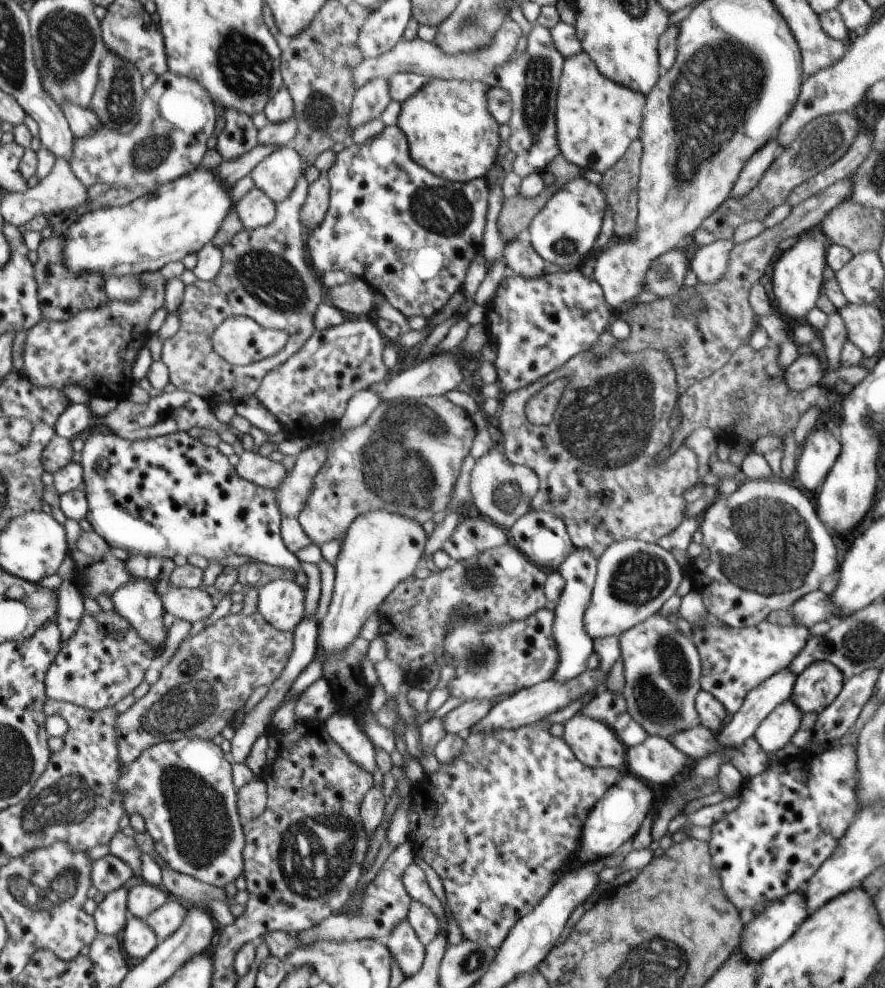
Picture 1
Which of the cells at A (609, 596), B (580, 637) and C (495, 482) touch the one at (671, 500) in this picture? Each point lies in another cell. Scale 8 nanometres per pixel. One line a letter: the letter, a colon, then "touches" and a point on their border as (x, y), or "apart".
A: touches (625, 539)
B: touches (588, 550)
C: touches (531, 469)

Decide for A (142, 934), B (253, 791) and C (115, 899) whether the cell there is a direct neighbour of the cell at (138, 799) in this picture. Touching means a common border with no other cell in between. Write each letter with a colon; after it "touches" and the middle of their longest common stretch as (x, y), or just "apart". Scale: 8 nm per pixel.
A: apart
B: touches (236, 806)
C: apart

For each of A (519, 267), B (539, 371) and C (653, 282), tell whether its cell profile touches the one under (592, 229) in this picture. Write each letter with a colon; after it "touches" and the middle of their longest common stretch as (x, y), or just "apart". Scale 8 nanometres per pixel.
A: touches (538, 253)
B: touches (569, 267)
C: apart

